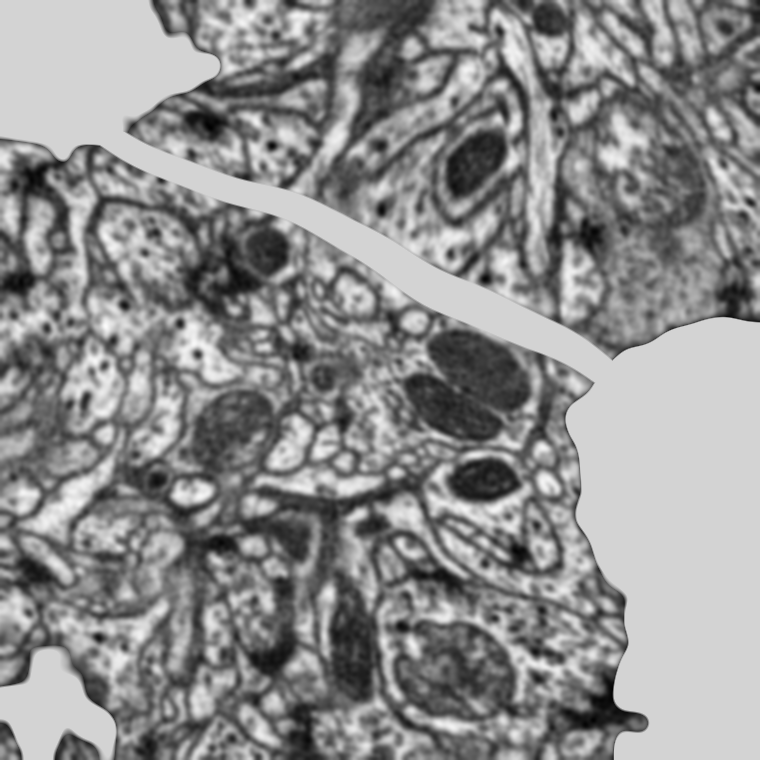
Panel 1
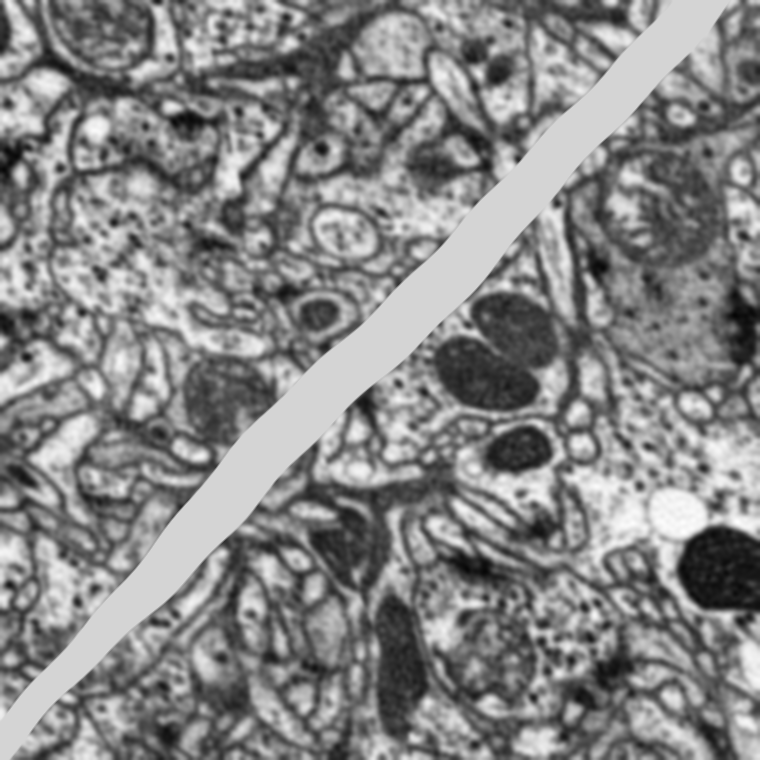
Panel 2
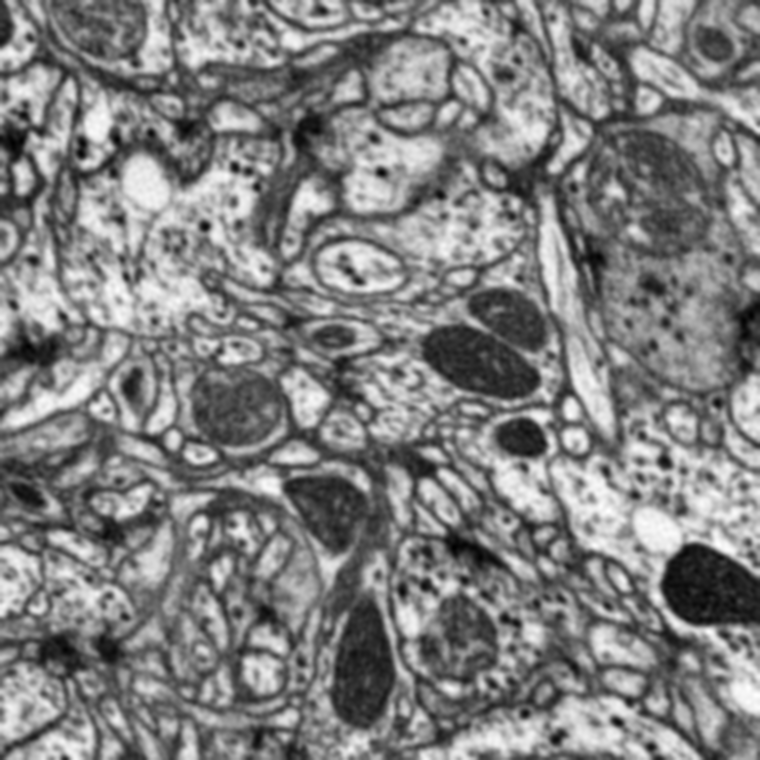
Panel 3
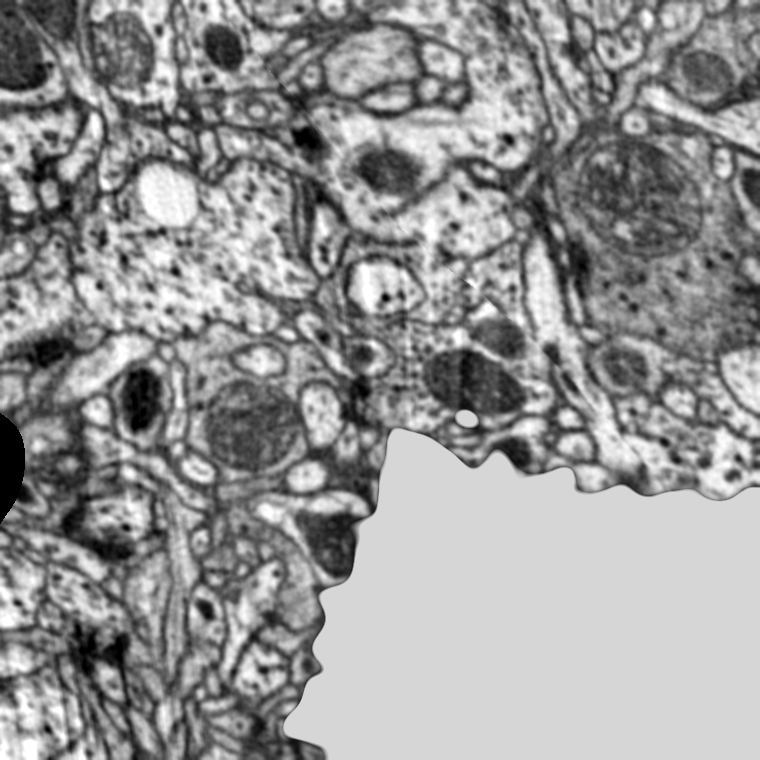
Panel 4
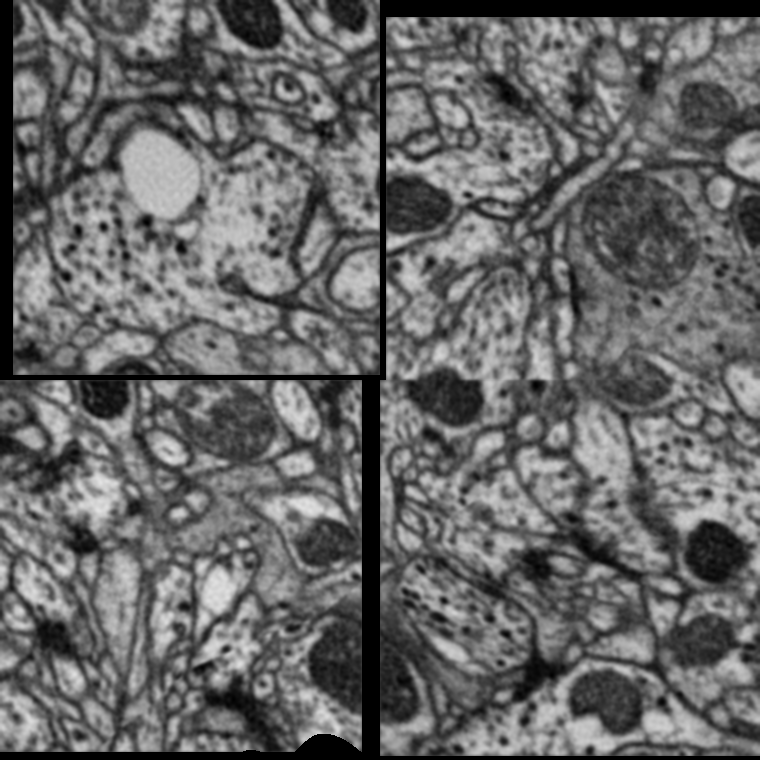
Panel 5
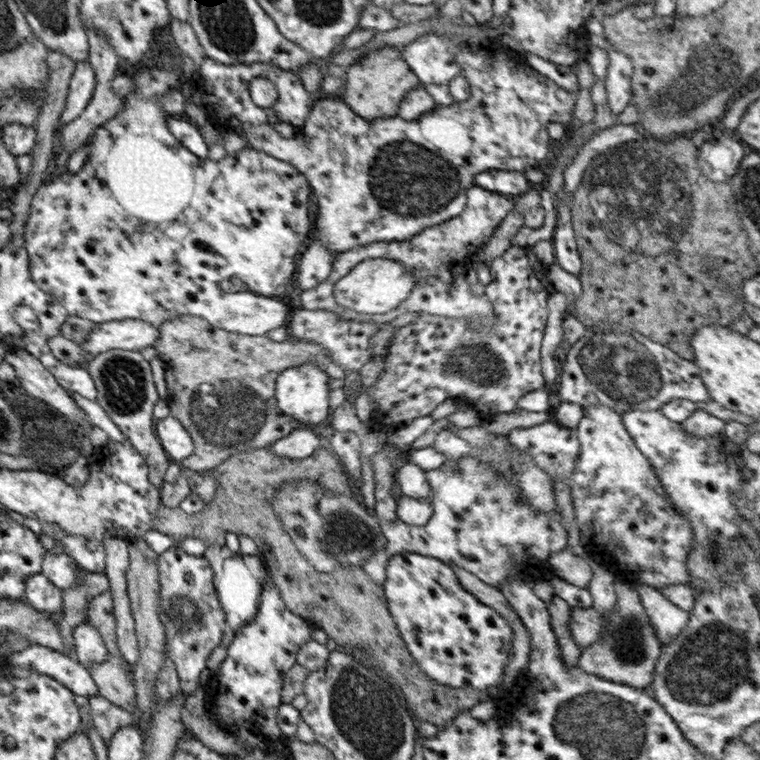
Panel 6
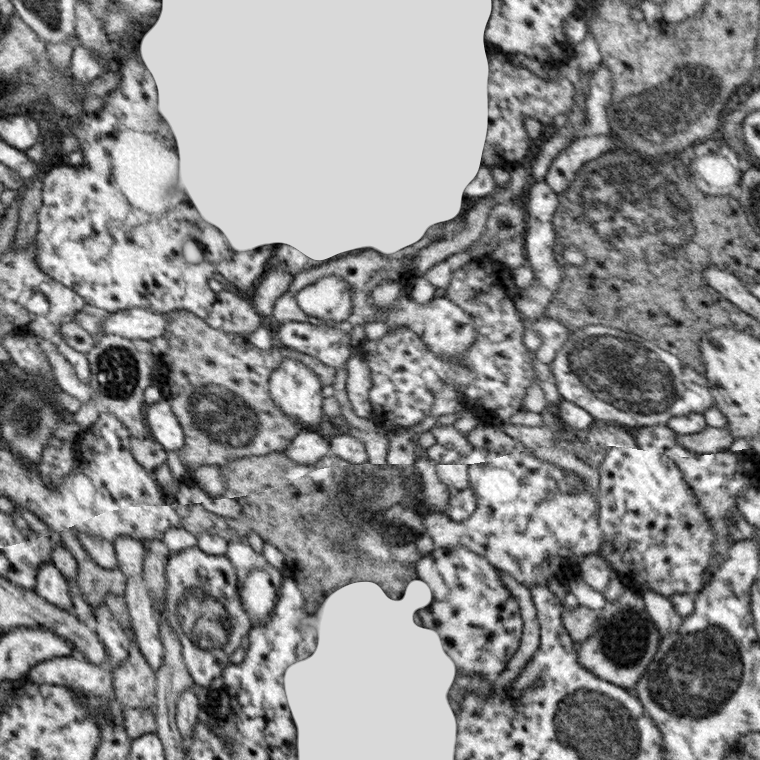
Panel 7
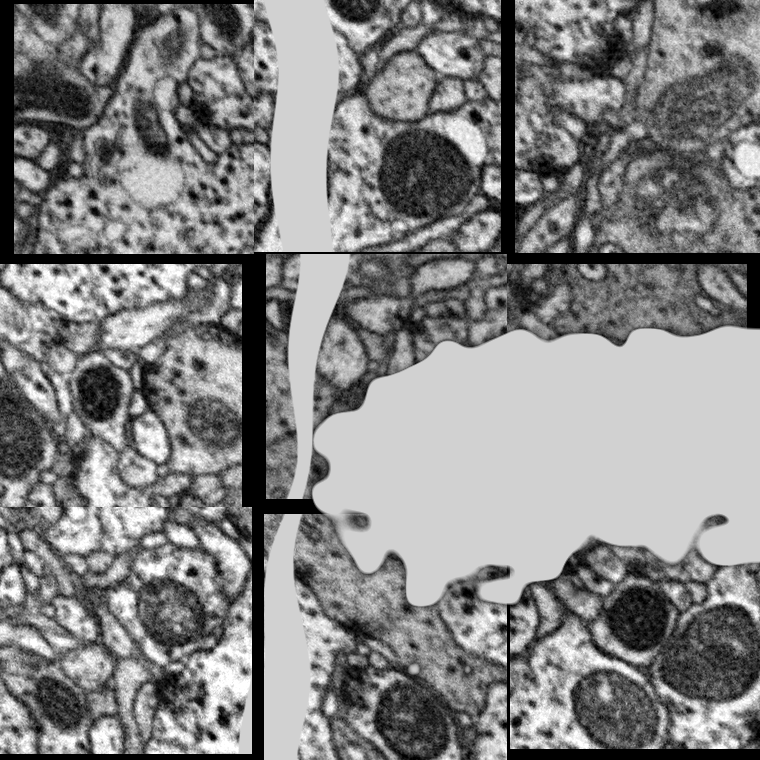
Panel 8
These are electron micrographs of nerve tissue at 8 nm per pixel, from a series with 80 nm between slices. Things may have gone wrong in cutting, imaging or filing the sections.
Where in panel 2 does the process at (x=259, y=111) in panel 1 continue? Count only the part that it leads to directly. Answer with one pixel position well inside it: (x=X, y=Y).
(x=138, y=247)

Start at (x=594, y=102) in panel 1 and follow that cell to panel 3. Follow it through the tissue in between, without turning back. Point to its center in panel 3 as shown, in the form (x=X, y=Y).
(x=577, y=134)

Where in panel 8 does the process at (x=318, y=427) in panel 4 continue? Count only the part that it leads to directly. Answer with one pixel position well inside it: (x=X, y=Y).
(x=341, y=359)

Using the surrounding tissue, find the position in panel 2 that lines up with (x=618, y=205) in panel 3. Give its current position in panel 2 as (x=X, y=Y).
(x=624, y=219)

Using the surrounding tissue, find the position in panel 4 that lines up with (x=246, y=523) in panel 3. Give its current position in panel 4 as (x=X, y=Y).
(x=247, y=543)

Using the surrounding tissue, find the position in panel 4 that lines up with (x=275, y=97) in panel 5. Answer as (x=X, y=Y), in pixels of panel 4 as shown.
(x=247, y=118)

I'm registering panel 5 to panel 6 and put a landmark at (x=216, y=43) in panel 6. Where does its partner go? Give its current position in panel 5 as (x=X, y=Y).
(x=238, y=33)

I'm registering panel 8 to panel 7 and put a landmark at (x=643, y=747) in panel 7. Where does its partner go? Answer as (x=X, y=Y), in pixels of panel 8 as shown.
(x=661, y=727)

